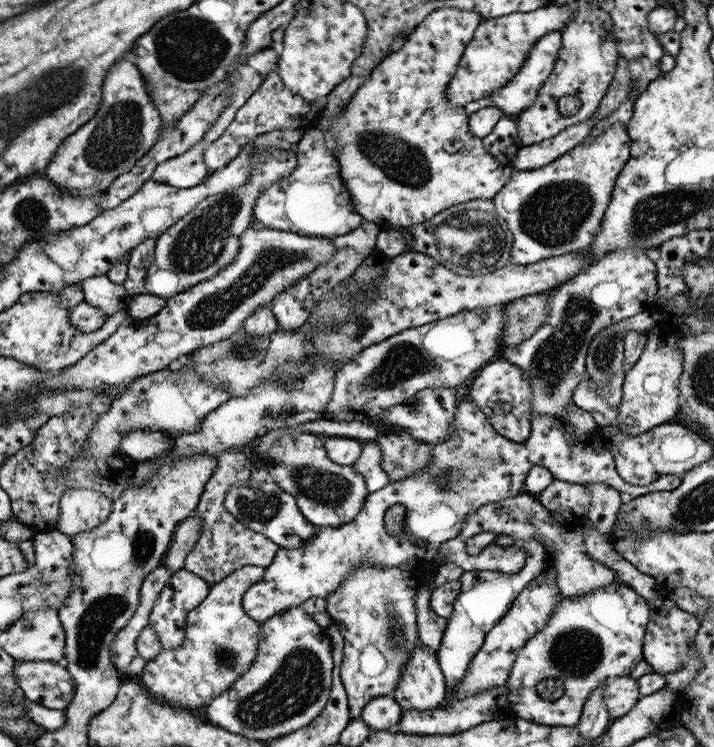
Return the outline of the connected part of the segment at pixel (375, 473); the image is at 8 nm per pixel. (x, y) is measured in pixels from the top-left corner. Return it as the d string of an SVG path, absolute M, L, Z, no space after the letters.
M374 440L363 443L354 469L364 477L368 492L376 492L391 482L388 473L381 467L382 451Z

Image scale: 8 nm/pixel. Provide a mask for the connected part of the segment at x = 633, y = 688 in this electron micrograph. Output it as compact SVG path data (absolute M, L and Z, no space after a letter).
M630 676L610 677L605 682L603 701L609 717L620 719L630 712L641 697L637 679Z

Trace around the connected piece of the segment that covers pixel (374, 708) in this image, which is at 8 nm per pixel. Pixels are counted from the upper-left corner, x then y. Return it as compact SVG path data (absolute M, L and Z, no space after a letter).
M392 695L377 696L364 705L359 719L372 731L393 731L400 723L403 711Z

